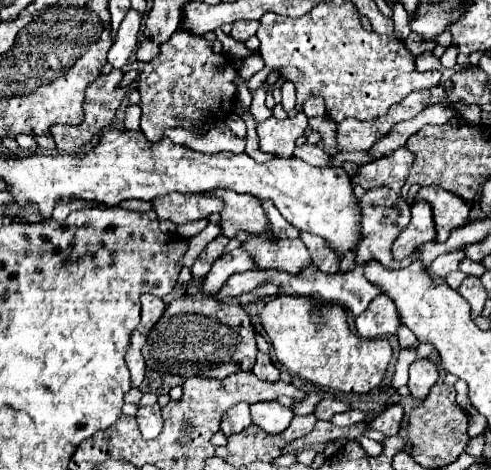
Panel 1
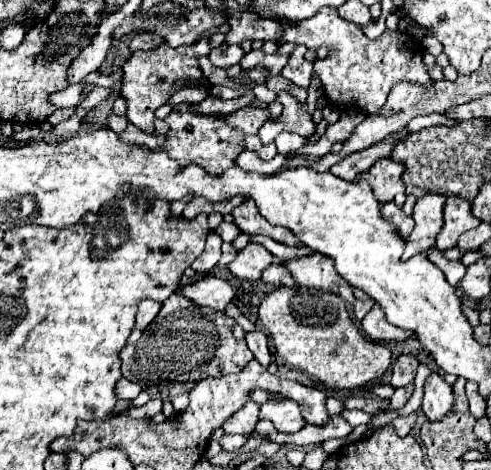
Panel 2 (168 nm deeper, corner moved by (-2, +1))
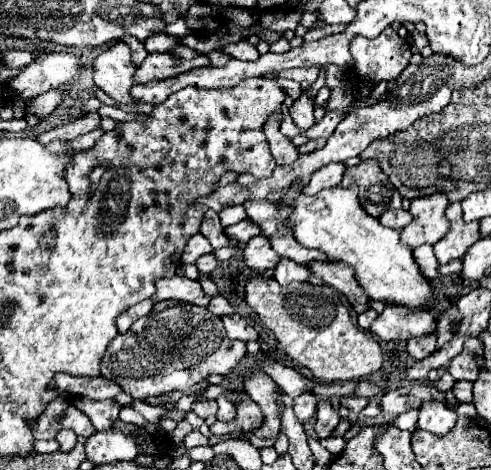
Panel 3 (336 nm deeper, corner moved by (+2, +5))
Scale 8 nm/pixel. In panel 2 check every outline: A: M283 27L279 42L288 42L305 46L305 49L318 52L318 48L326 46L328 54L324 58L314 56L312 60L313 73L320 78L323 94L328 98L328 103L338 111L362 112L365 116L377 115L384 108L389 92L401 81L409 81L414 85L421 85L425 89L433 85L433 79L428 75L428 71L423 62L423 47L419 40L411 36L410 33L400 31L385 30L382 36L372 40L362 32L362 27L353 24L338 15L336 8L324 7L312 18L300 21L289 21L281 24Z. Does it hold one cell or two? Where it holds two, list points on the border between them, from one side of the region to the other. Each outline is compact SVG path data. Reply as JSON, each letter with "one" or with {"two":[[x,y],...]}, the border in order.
{"A":"one"}

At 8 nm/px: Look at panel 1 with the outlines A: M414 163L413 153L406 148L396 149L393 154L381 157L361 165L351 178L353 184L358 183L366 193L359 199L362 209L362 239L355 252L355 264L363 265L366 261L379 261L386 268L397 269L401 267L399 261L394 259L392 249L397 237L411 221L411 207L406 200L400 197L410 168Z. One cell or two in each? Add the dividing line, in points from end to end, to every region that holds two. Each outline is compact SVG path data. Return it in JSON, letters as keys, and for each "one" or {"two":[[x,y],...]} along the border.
{"A":{"two":[[366,191],[376,187],[386,187],[398,194]]}}

